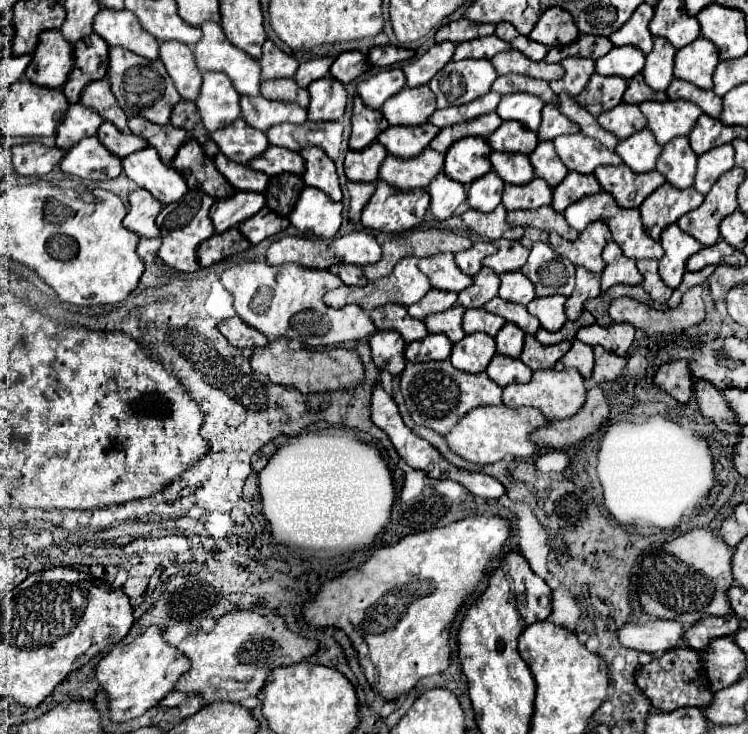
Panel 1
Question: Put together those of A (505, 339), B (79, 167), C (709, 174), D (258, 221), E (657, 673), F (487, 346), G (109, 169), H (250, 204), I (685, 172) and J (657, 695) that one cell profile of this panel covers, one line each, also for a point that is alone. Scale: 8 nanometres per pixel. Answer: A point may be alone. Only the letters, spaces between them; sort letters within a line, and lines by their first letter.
A
B G
C
D
E J
F
H
I

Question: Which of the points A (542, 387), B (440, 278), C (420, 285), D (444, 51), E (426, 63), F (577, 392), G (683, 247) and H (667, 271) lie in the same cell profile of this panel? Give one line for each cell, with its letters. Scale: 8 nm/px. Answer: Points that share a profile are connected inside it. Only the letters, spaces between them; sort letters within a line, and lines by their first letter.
A F
B
C
D E
G H

